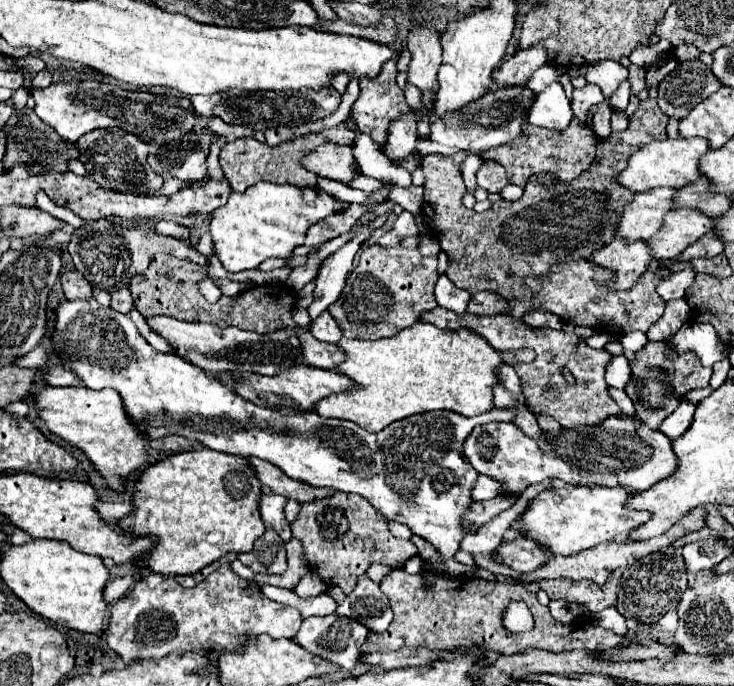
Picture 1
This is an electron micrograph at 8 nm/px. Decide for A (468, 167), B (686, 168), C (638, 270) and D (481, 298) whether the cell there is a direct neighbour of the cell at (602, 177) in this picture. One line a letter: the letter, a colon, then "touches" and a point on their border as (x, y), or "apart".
A: touches (463, 174)
B: touches (629, 159)
C: touches (593, 251)
D: touches (491, 291)

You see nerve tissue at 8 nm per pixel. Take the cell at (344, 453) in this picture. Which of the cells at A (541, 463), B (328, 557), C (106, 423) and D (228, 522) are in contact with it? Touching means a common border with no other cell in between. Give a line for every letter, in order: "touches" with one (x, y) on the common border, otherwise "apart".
A: touches (471, 463)
B: touches (366, 499)
C: touches (124, 406)
D: touches (224, 452)

